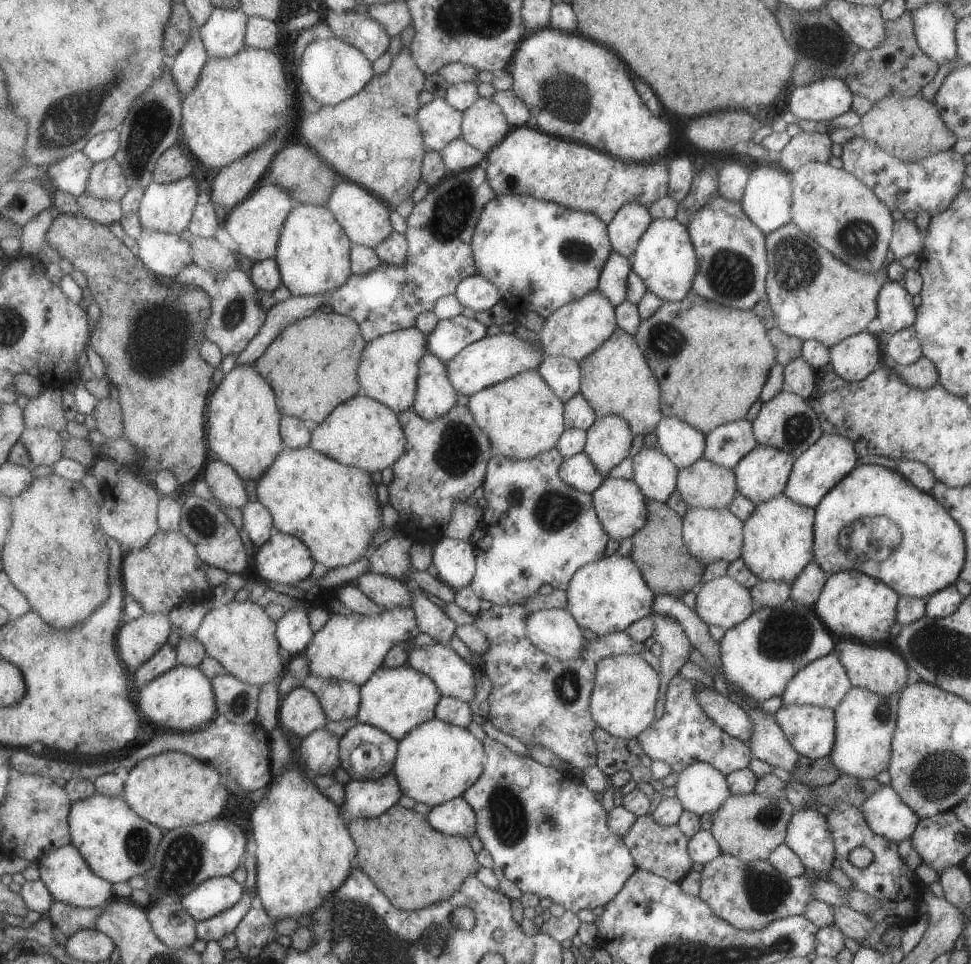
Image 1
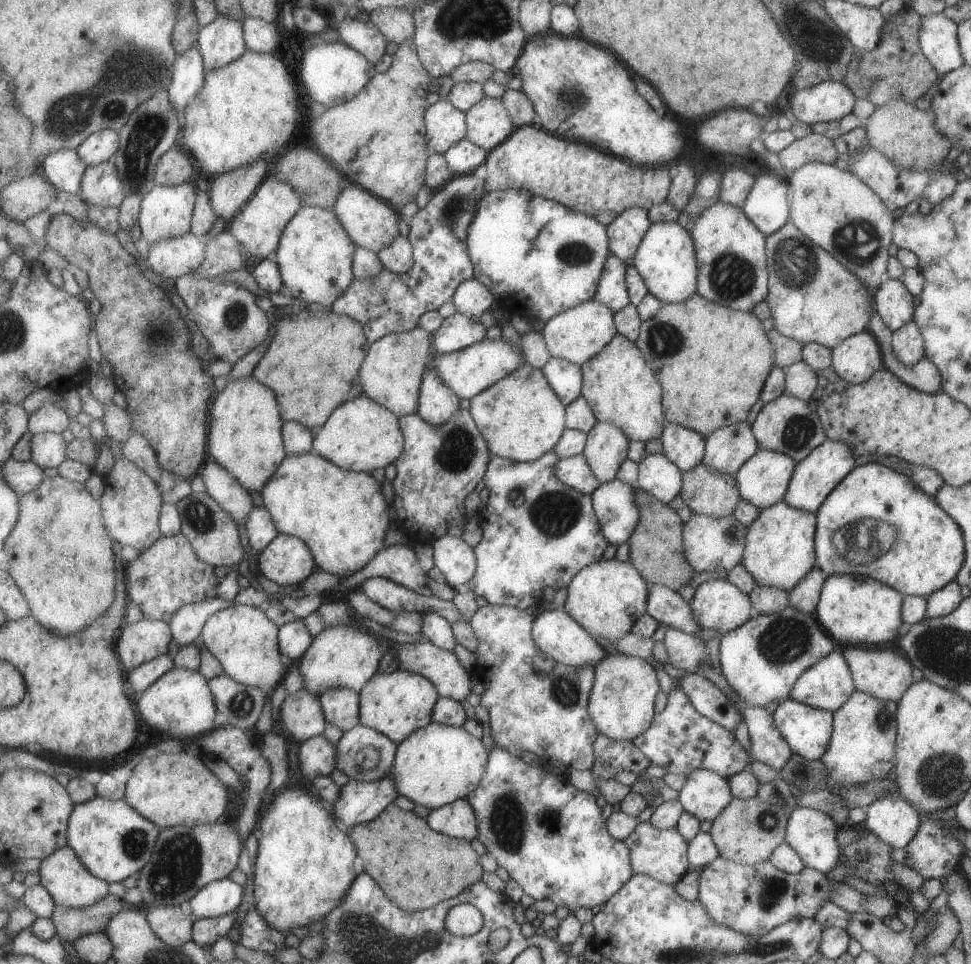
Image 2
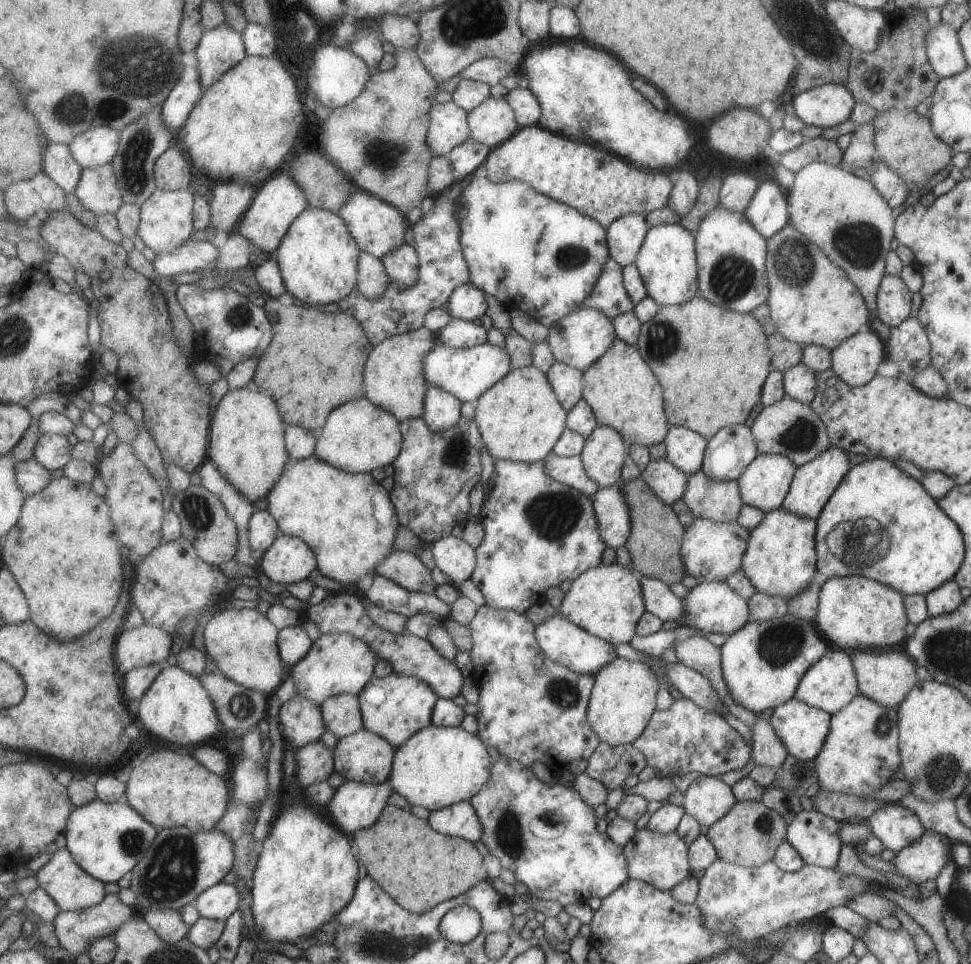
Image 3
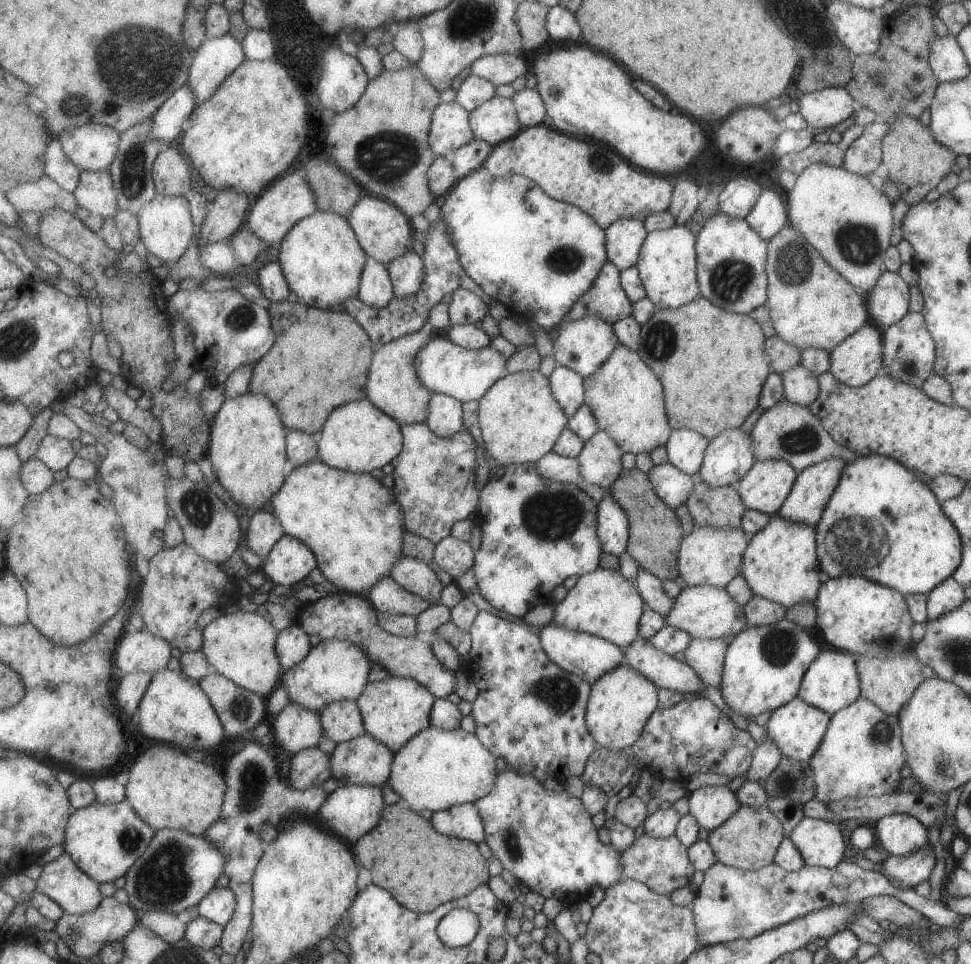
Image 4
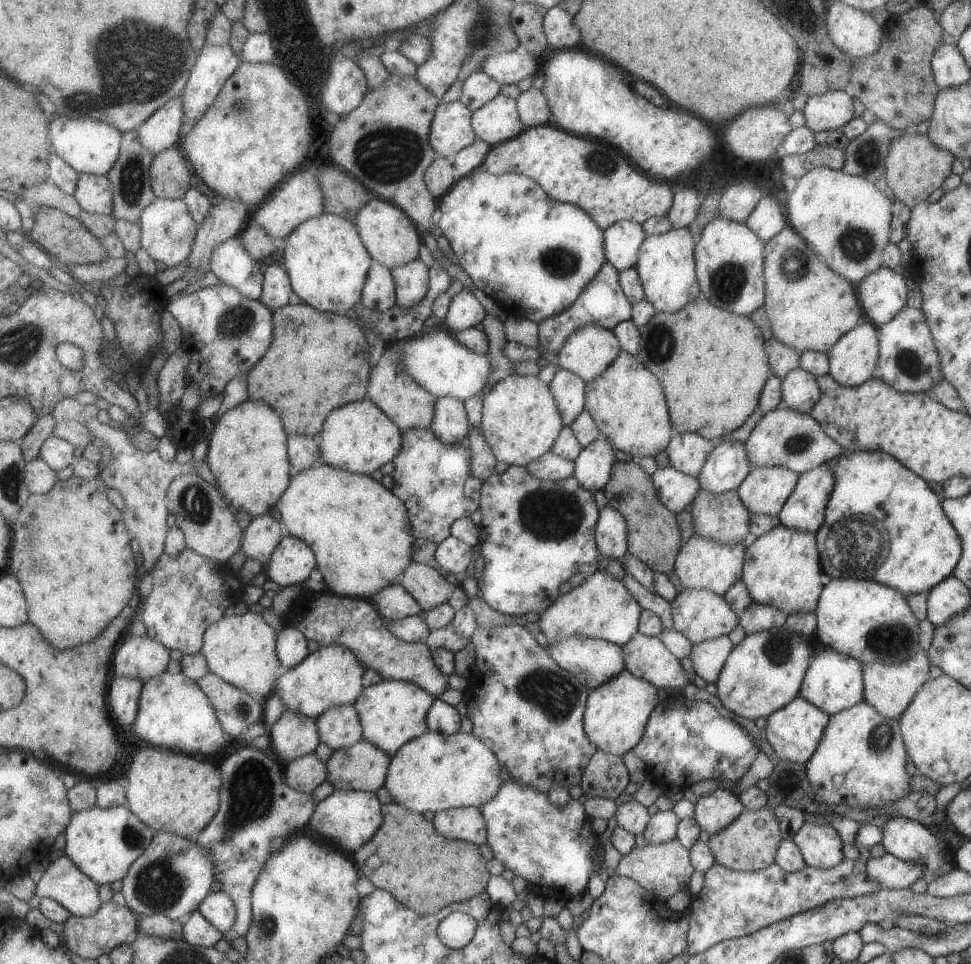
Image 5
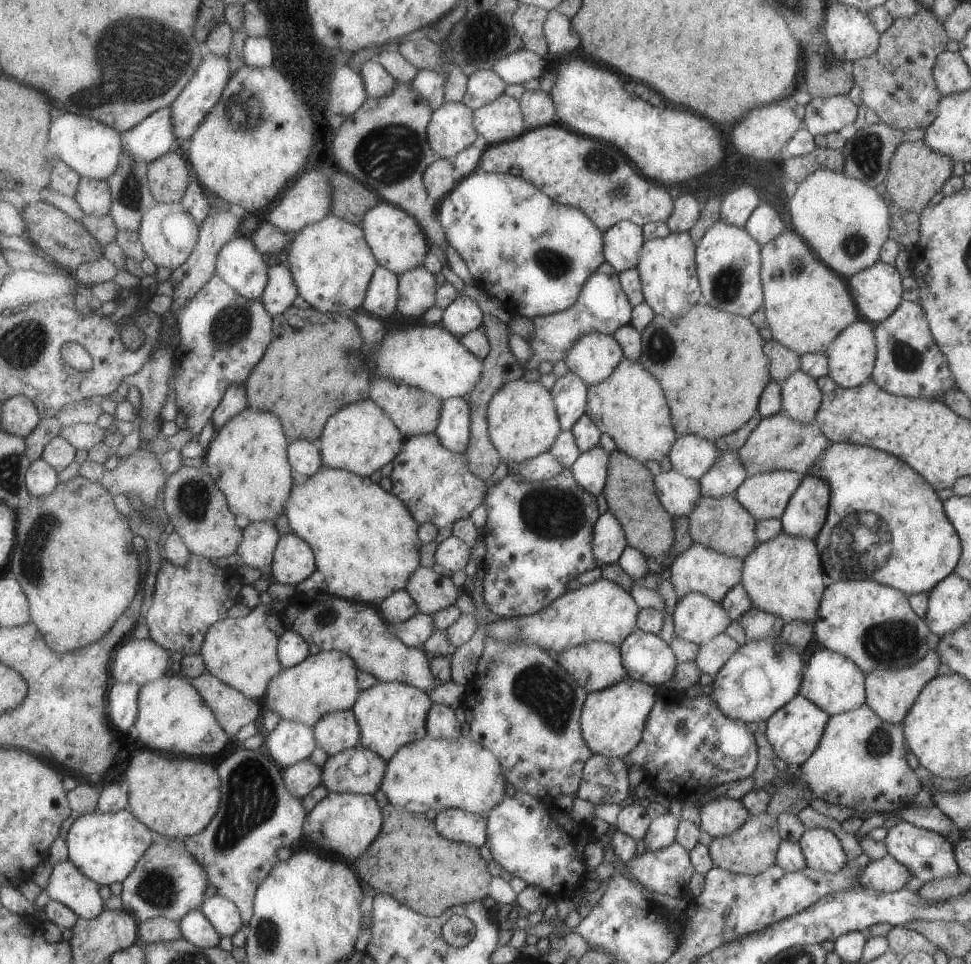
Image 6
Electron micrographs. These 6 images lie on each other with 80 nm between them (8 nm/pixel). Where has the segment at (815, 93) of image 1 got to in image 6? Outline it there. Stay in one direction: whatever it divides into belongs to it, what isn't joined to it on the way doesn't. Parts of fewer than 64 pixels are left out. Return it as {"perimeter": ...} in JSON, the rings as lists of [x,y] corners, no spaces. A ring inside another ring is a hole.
{"perimeter":[[[847,95],[827,98],[811,98],[805,104],[803,127],[811,134],[825,135],[831,132],[848,132],[857,116],[857,108]]]}

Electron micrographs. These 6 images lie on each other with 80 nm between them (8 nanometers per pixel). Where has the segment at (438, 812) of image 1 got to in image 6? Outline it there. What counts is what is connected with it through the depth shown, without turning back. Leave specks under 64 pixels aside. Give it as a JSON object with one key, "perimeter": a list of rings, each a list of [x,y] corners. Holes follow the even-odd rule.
{"perimeter":[[[446,809],[438,813],[435,819],[437,830],[449,840],[467,842],[481,847],[487,844],[487,819],[460,809]]]}

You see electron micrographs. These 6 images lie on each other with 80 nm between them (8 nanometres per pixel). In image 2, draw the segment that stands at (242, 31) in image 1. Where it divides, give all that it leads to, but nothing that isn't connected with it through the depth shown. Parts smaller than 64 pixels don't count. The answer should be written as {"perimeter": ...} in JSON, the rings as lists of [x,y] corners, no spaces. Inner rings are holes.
{"perimeter":[[[220,14],[213,24],[202,27],[197,46],[207,73],[230,65],[247,52],[244,25]]]}

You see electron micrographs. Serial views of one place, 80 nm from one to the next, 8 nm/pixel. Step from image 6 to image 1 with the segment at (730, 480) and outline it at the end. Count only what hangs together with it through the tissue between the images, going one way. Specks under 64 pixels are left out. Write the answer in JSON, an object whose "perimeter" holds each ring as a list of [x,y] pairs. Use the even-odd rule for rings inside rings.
{"perimeter":[[[737,419],[717,425],[704,435],[702,458],[712,465],[733,470],[737,462],[757,444],[752,424],[746,419]]]}

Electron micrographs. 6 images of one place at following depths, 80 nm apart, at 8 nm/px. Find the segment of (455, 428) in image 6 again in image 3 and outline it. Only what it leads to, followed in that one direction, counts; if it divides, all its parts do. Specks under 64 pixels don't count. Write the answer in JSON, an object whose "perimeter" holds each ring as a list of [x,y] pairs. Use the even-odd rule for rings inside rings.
{"perimeter":[[[428,385],[425,401],[425,422],[434,430],[445,432],[463,418],[461,399],[444,388]]]}

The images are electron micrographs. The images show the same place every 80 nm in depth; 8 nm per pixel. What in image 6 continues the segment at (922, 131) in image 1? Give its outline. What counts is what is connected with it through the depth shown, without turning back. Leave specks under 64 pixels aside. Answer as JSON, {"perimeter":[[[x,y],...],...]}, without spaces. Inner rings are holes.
{"perimeter":[[[922,139],[914,142],[901,142],[895,148],[888,165],[885,178],[886,200],[890,205],[906,212],[919,212],[936,192],[941,191],[943,182],[952,176],[953,163],[949,156],[933,152],[929,146],[925,146]]]}

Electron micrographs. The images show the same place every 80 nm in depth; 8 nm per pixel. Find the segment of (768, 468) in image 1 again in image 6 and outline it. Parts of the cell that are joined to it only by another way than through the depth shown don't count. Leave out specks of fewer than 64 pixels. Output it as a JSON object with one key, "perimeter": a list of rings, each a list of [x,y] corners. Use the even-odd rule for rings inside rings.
{"perimeter":[[[771,470],[747,476],[735,490],[734,498],[755,521],[779,519],[803,475]]]}

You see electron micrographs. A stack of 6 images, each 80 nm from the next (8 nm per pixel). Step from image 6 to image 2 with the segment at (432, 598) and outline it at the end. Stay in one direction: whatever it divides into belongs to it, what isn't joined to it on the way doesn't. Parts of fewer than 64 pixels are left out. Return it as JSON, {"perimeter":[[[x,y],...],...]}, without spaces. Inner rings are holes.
{"perimeter":[[[411,545],[385,547],[359,574],[345,579],[345,582],[341,580],[341,587],[360,588],[365,580],[373,577],[388,578],[419,594],[429,596],[434,594],[427,582],[429,574],[419,564],[419,558]]]}

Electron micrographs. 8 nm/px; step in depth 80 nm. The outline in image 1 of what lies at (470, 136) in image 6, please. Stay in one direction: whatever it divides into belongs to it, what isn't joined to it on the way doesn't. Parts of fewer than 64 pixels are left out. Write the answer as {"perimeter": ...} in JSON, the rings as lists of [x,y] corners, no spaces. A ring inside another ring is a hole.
{"perimeter":[[[445,97],[424,104],[418,119],[429,150],[441,153],[449,143],[462,138],[464,112],[457,110]]]}

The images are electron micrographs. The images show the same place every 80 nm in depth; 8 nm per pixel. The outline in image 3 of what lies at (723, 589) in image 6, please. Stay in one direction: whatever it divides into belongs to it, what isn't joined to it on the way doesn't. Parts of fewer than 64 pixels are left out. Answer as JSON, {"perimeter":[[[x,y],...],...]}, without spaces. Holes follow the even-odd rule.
{"perimeter":[[[694,517],[693,522],[684,529],[679,554],[685,575],[693,576],[697,584],[704,582],[725,582],[726,578],[742,568],[742,556],[746,549],[749,531],[736,521],[720,523],[709,519]]]}

